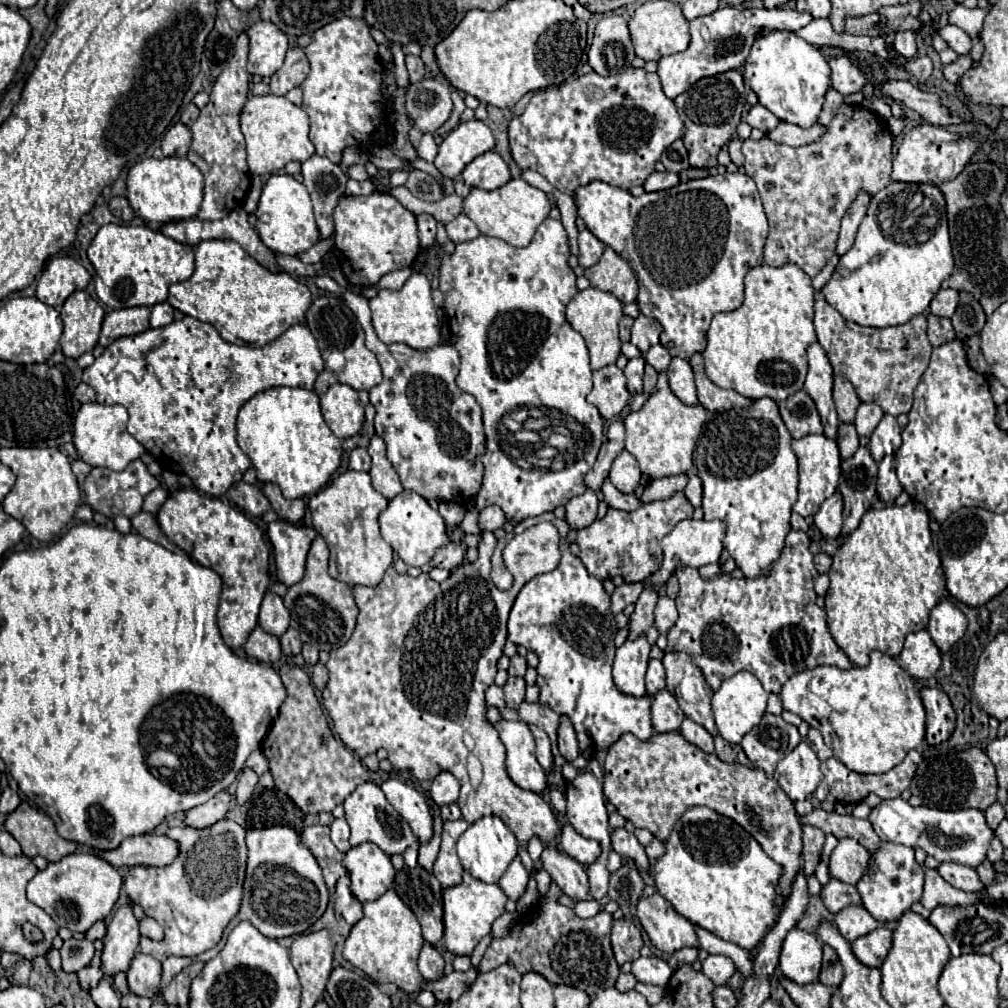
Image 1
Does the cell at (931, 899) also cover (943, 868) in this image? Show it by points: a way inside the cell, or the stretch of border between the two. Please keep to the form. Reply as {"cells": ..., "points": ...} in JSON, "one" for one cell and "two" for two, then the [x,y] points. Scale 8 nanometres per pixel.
{"cells":"two","points":[[936,869],[942,876],[942,879],[945,879],[956,889],[967,892],[985,890]]}

